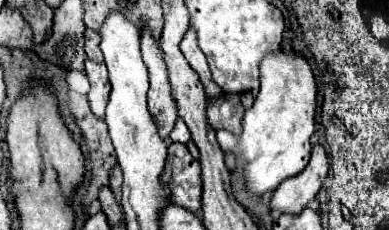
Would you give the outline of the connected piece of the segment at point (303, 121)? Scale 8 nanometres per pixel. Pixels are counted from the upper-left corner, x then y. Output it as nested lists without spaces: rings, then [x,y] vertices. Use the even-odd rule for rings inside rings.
[[[272,51],[266,53],[262,63],[260,63],[260,91],[254,99],[254,105],[244,113],[244,131],[240,137],[218,129],[216,137],[218,143],[222,147],[222,151],[232,151],[236,155],[236,159],[242,161],[242,171],[244,171],[244,181],[246,187],[252,195],[268,195],[272,193],[284,179],[298,175],[310,161],[310,137],[316,131],[316,79],[314,73],[310,69],[310,63],[306,61],[306,57],[302,53],[296,51]]]

